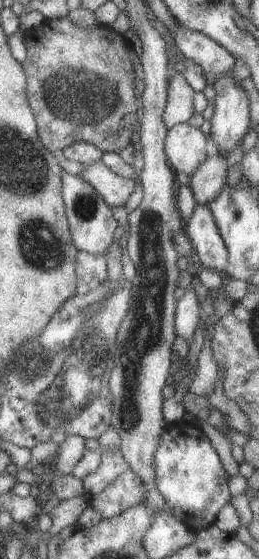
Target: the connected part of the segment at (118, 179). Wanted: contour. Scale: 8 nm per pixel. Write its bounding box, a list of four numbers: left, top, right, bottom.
[79,161,137,207]

